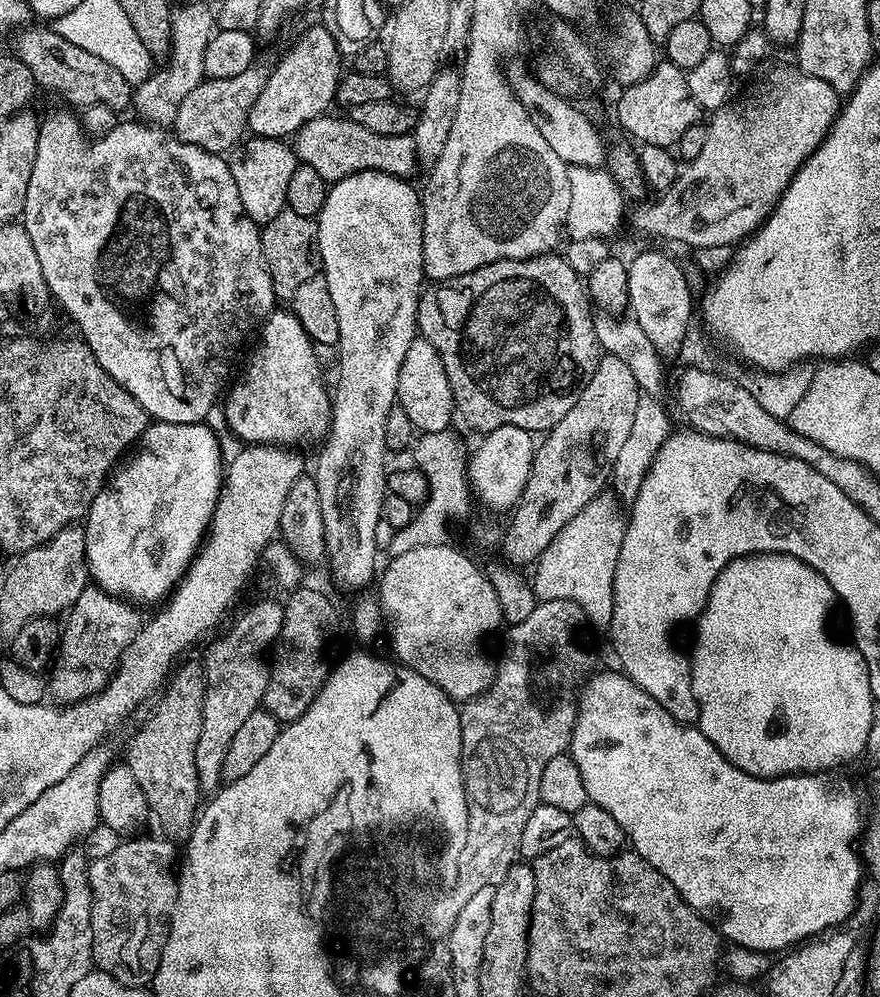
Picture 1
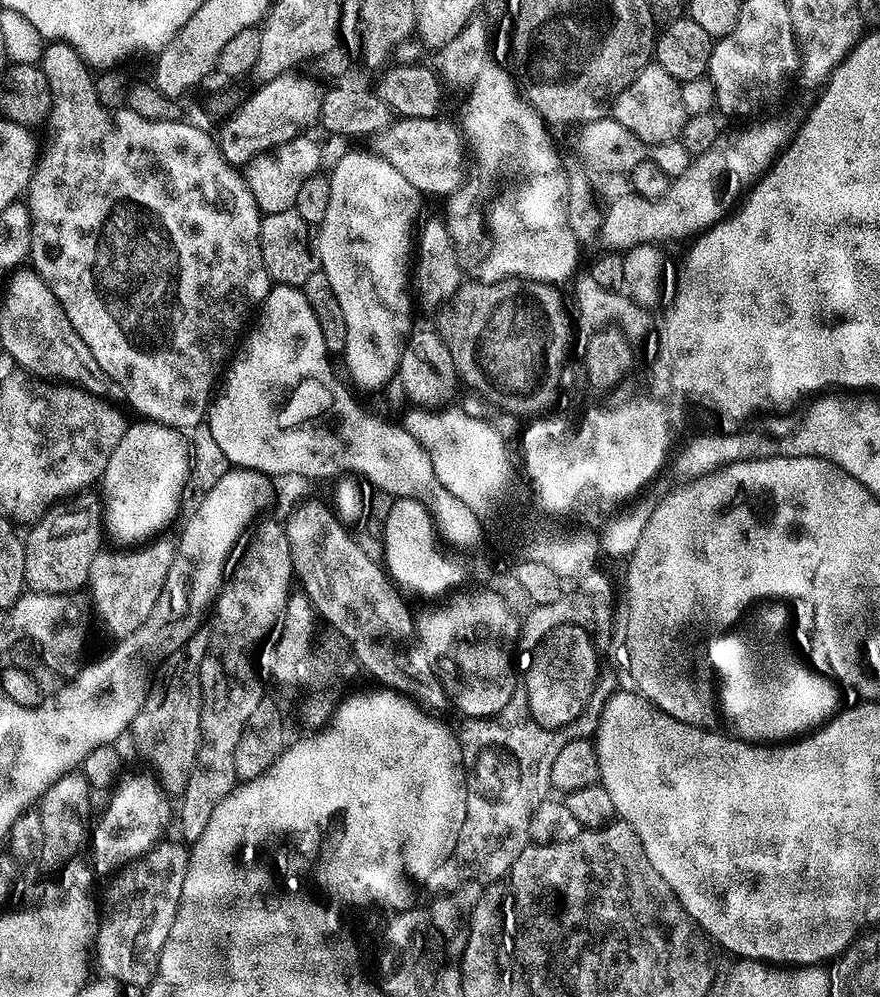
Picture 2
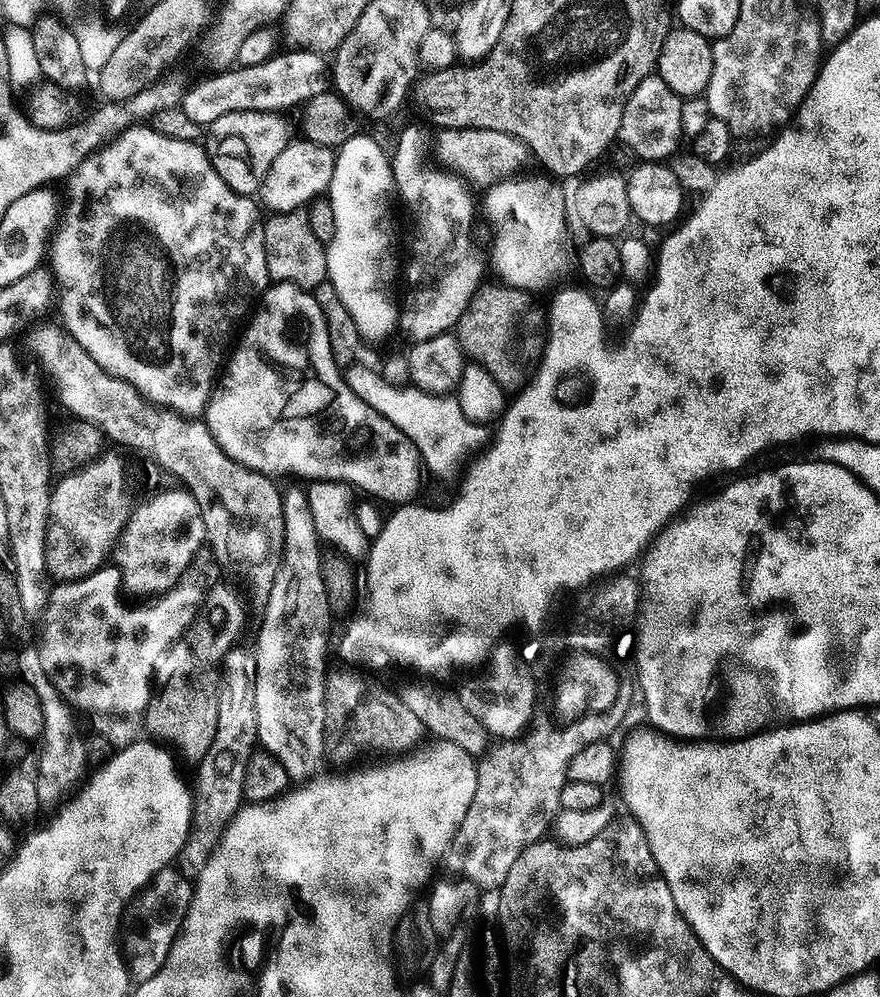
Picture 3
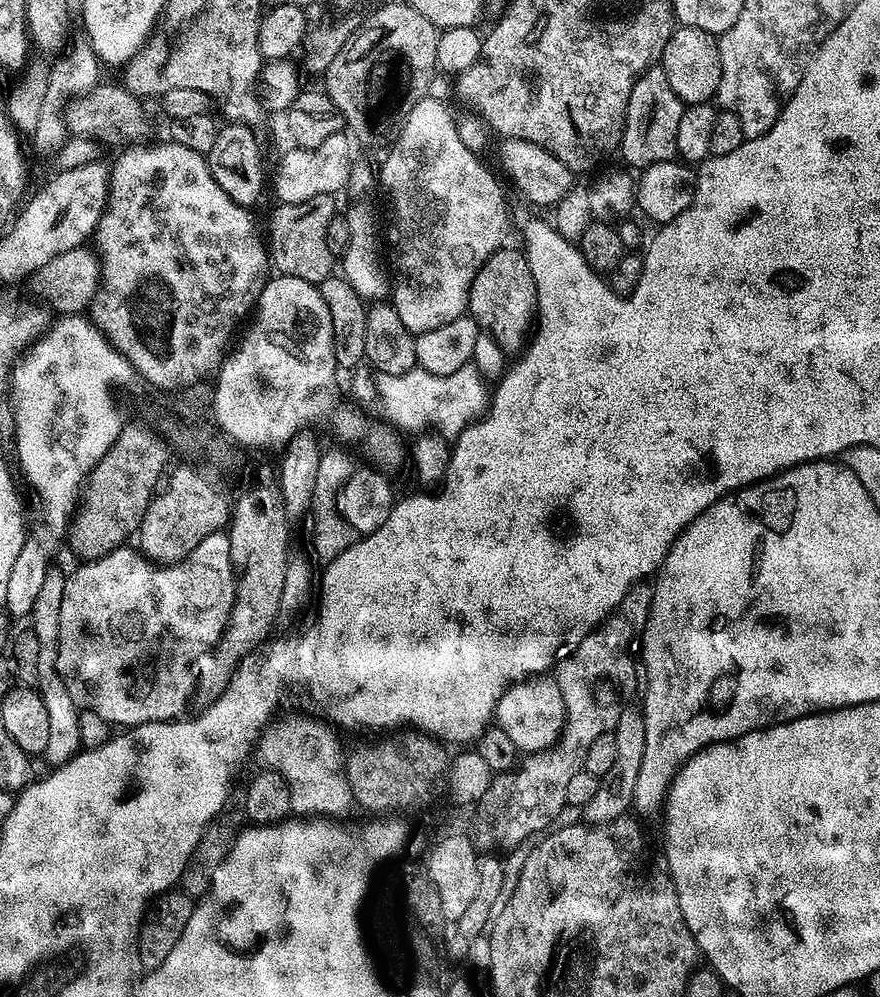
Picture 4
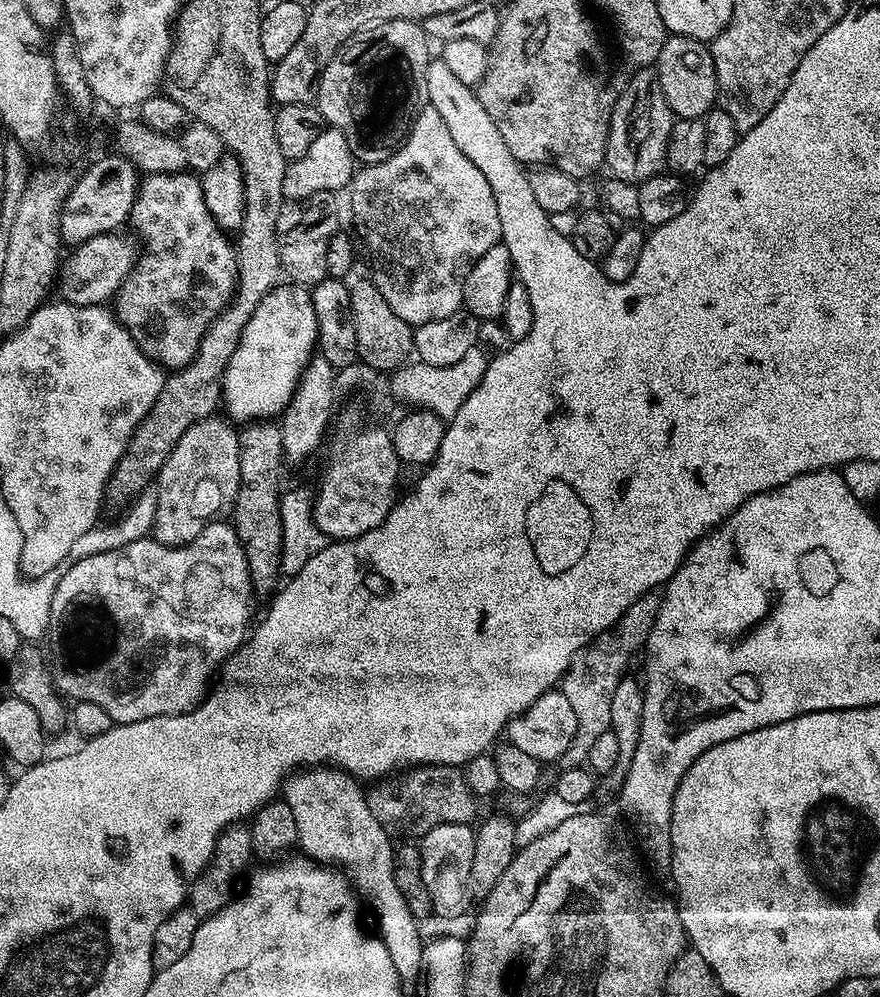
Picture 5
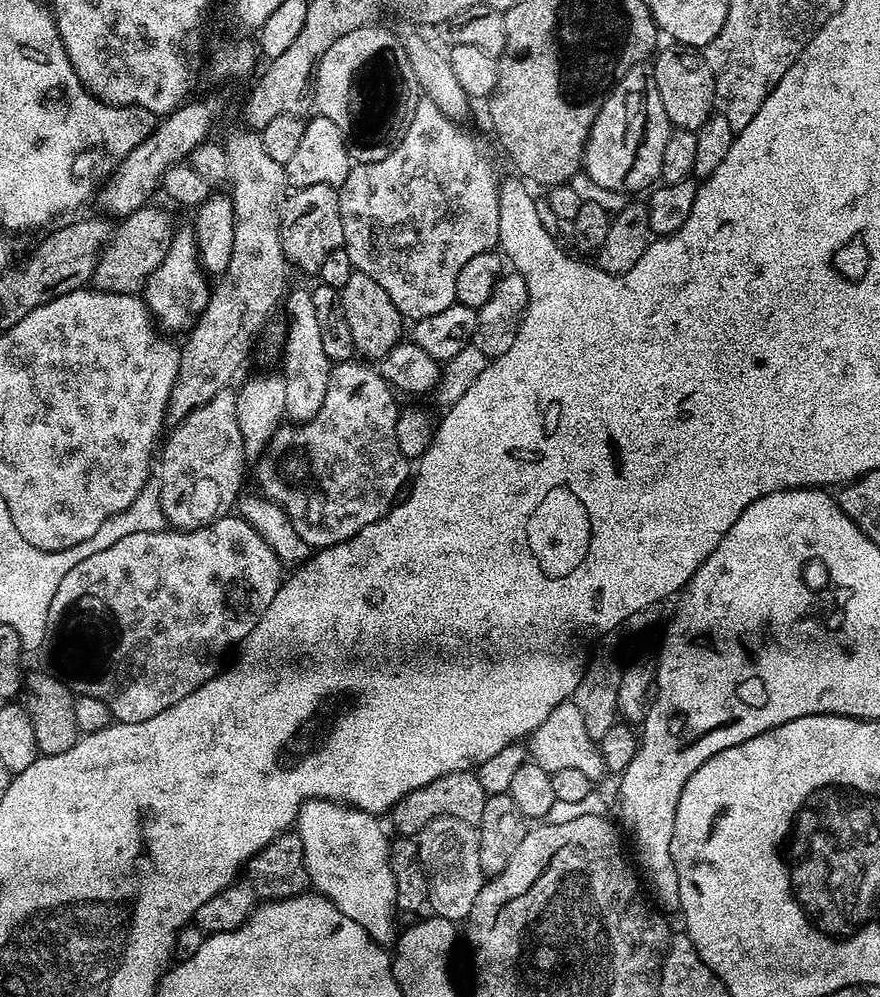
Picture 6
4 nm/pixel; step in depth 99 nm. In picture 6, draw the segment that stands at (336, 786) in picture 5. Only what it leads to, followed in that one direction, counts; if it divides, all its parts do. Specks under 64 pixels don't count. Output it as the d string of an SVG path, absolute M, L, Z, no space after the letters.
M313 798L304 801L294 825L295 831L302 838L304 870L308 873L311 887L319 895L325 896L338 910L342 910L350 922L358 922L358 926L369 930L390 927L392 911L397 911L398 908L398 882L392 873L390 836L384 833L380 823L377 817L360 808L353 808L343 802Z

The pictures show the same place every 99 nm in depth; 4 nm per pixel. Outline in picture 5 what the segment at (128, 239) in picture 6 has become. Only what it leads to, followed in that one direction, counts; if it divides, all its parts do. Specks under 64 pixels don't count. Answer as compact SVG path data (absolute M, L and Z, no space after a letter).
M105 234L95 237L94 242L75 245L69 260L65 259L58 276L58 288L65 301L78 306L107 305L132 273L138 259L138 250L121 234Z

